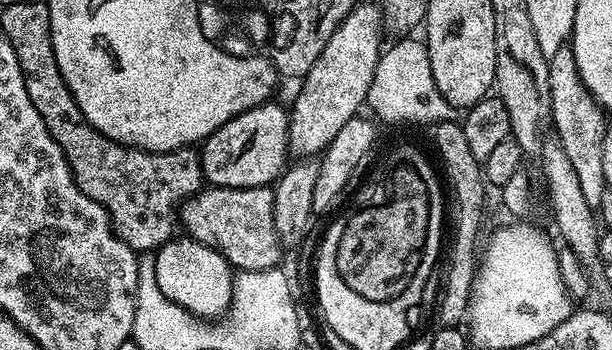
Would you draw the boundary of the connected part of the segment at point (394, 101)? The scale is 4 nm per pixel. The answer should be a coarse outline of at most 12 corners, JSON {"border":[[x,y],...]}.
{"border":[[423,39],[380,53],[367,107],[377,121],[446,119]]}

